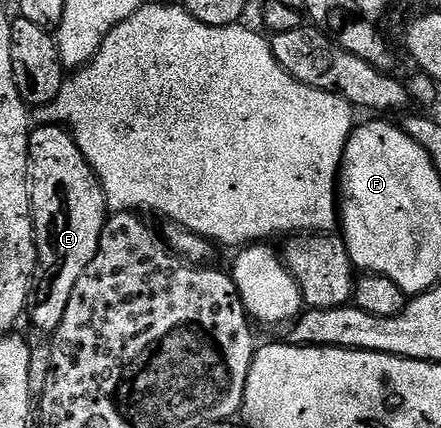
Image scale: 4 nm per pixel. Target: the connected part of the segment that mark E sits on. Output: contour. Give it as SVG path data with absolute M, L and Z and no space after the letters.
M38 125L30 134L30 213L34 216L34 242L38 248L38 270L30 290L28 318L46 335L53 334L64 319L76 279L96 255L108 210L106 196L88 159L80 151L70 130L61 125Z

